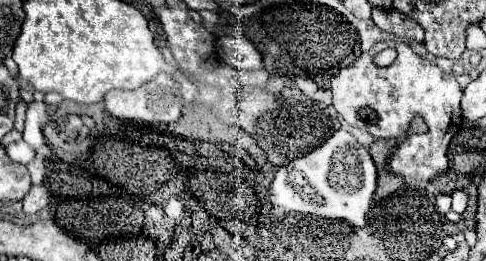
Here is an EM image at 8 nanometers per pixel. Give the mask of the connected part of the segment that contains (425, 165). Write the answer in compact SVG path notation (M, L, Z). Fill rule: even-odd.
M382 40L370 52L362 54L352 66L342 68L330 82L332 106L352 126L370 132L378 140L398 138L396 156L390 160L390 170L412 178L416 182L428 182L448 168L446 150L452 136L462 122L462 90L452 74L444 74L432 62L418 58L404 42ZM394 48L398 52L394 64L378 68L374 56L380 50ZM414 116L422 116L428 126L424 134L406 134Z

